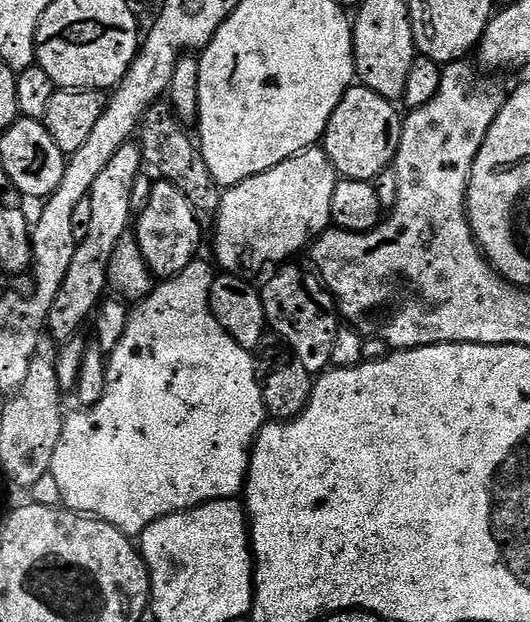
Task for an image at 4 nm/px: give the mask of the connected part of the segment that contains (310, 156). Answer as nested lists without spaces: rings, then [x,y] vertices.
[[[320,145],[299,152],[283,164],[275,164],[259,176],[251,176],[222,193],[215,227],[225,237],[217,246],[217,262],[224,273],[253,276],[268,262],[284,263],[292,254],[330,229],[331,196],[339,181],[337,170]]]

